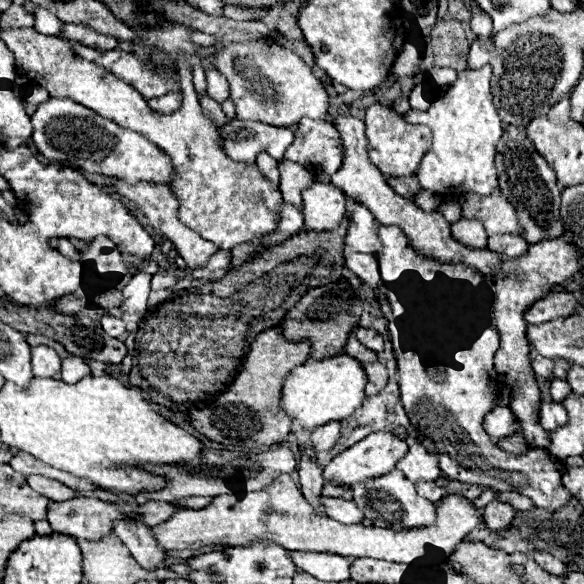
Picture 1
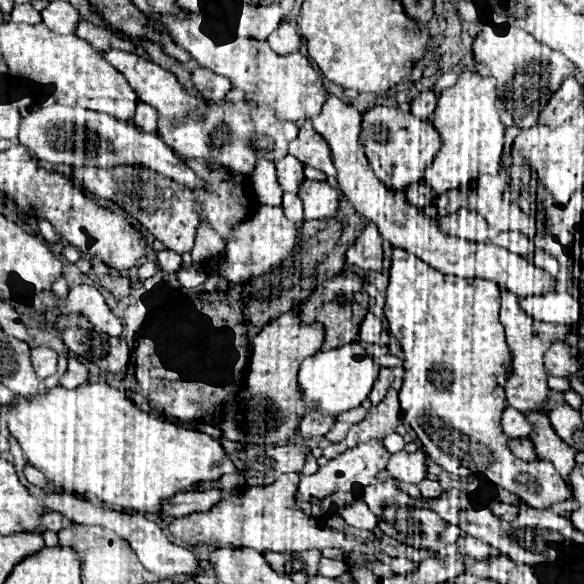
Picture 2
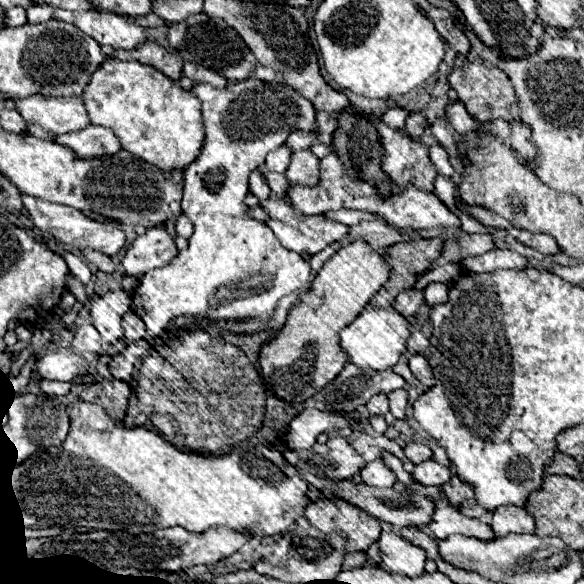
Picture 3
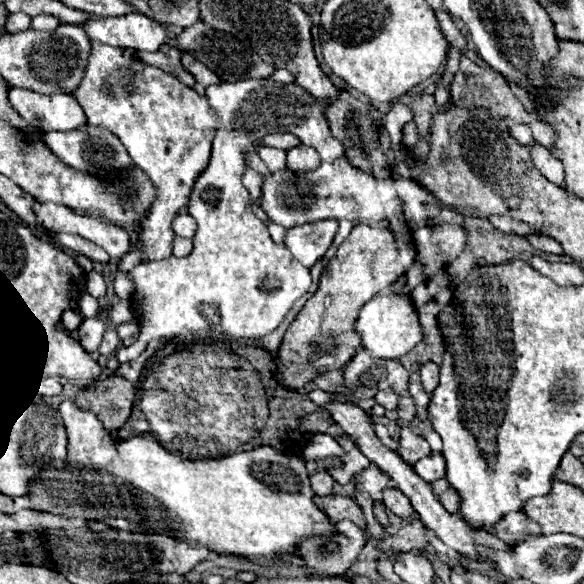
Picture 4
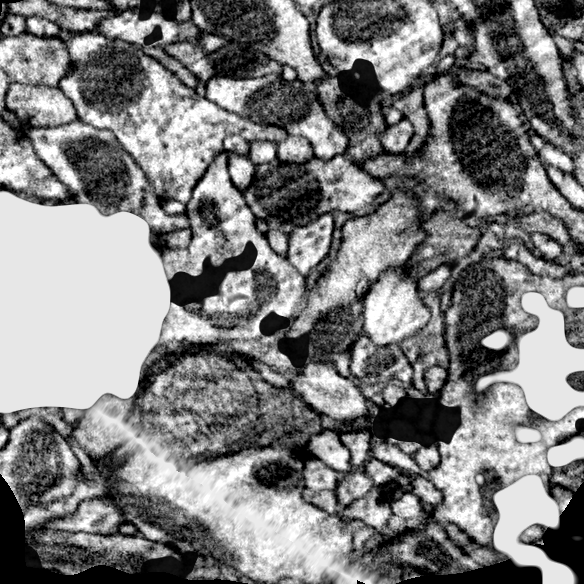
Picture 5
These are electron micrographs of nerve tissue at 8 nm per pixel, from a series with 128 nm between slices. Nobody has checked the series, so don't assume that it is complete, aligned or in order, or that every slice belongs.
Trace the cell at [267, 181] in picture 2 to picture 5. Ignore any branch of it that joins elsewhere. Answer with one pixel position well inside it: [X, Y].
[241, 171]

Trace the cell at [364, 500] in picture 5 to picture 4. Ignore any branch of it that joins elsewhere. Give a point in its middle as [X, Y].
[333, 556]

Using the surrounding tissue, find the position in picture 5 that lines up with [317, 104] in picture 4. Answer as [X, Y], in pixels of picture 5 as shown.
[312, 101]

